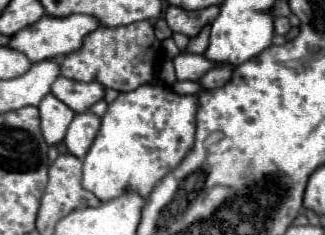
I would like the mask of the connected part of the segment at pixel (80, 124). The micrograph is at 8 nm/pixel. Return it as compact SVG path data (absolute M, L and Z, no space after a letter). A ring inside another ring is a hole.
M90 111L78 113L74 117L74 121L70 123L68 133L64 137L64 143L66 143L68 151L74 157L80 157L82 159L88 153L94 137L98 133L98 129L100 129L100 119L94 113L90 113Z

